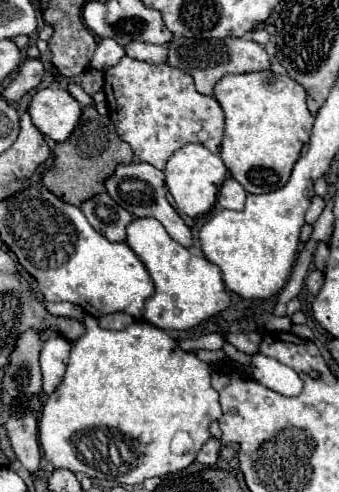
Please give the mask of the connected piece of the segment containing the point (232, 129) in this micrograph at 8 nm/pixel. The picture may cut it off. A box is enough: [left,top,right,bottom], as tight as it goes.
[212,70,314,194]

